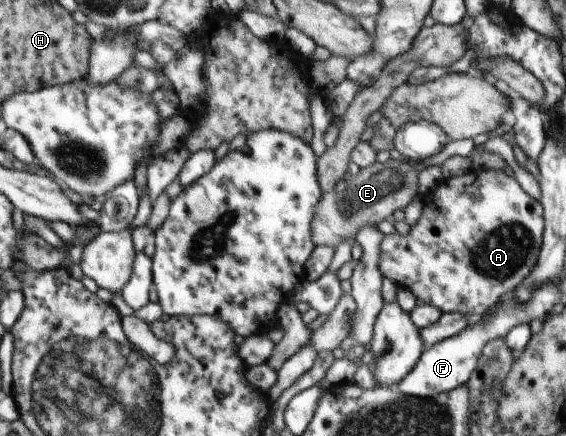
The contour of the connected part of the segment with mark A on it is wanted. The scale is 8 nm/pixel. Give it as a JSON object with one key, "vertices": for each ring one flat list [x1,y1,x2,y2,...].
{"vertices":[[469,169,462,175,441,179,435,185,423,202,422,212,417,224,410,227,407,235,401,236,394,233,382,237,378,268,383,278,390,279,397,286,409,288,417,299,421,299,425,304,431,304,441,313,459,312,472,317,479,317,489,311,489,308,495,305,503,294,509,294,530,275,530,271,537,263,538,251,541,249,543,229,545,229,545,217,542,215,542,204,529,197,514,177,506,175,503,170]]}

